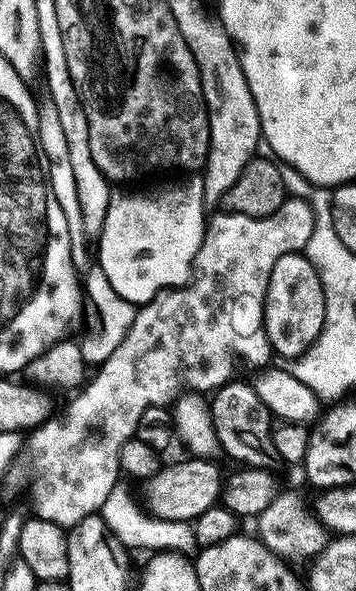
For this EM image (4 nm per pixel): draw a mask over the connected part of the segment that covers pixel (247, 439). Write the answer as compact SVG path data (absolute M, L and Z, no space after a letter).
M232 379L226 385L219 386L214 390L213 396L210 398L211 418L213 419L213 427L217 431L217 439L219 440L220 450L225 454L228 453L235 461L244 461L244 466L258 469L260 471L274 470L274 465L280 464L280 457L277 453L277 447L273 447L273 414L265 407L265 403L261 403L261 399L257 395L254 384L238 379Z

